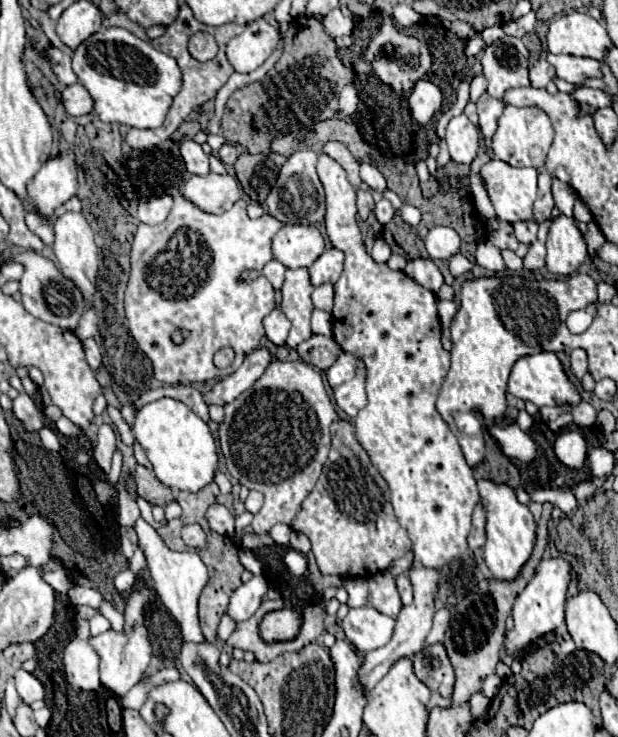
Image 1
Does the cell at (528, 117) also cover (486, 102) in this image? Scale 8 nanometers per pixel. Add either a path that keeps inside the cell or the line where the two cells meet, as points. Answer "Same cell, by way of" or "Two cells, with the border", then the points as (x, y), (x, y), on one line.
Two cells, with the border (489, 147), (492, 137), (497, 131), (499, 118), (503, 114), (506, 105)

